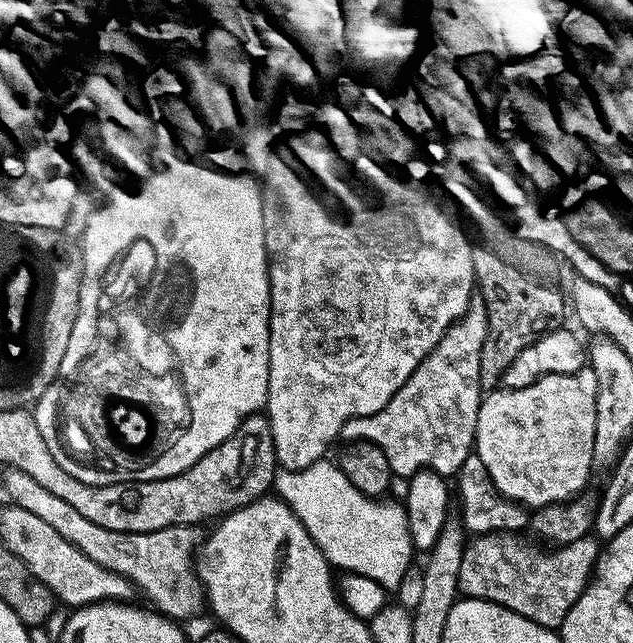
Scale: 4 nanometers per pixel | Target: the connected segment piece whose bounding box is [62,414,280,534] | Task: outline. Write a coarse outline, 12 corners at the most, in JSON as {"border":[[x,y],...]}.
{"border":[[267,415],[162,481],[90,486],[75,509],[133,534],[214,522],[273,491]]}

